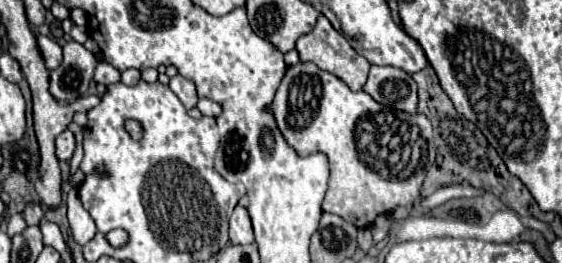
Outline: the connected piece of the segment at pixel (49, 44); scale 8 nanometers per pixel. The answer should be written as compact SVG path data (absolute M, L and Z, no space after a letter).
M37 33L35 37L37 37L39 51L41 51L43 59L45 59L45 67L47 67L47 69L55 69L55 67L59 67L61 59L63 59L63 51L61 51L61 47L59 47L53 39L49 39L49 37L41 35L41 33Z

